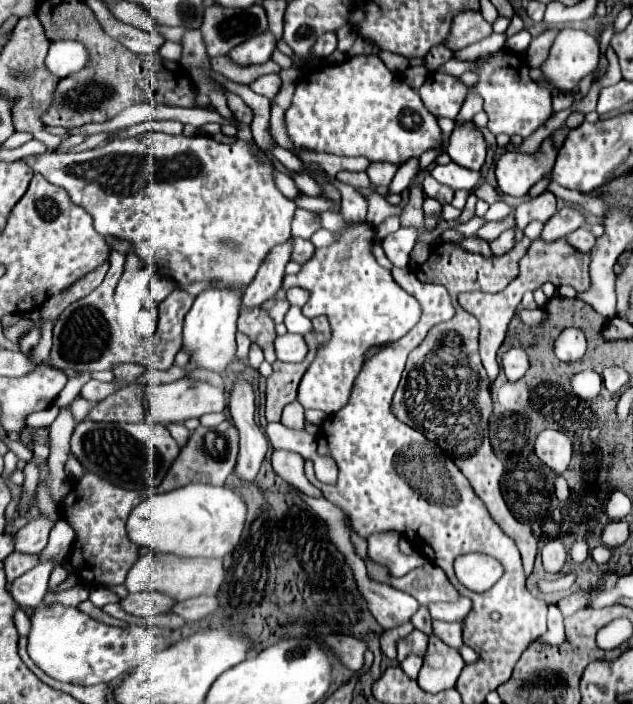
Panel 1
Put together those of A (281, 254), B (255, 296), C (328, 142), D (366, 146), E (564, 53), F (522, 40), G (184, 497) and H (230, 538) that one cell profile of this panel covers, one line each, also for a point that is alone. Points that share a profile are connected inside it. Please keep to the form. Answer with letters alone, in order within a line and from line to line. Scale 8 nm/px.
A B
C D
E
F
G H

